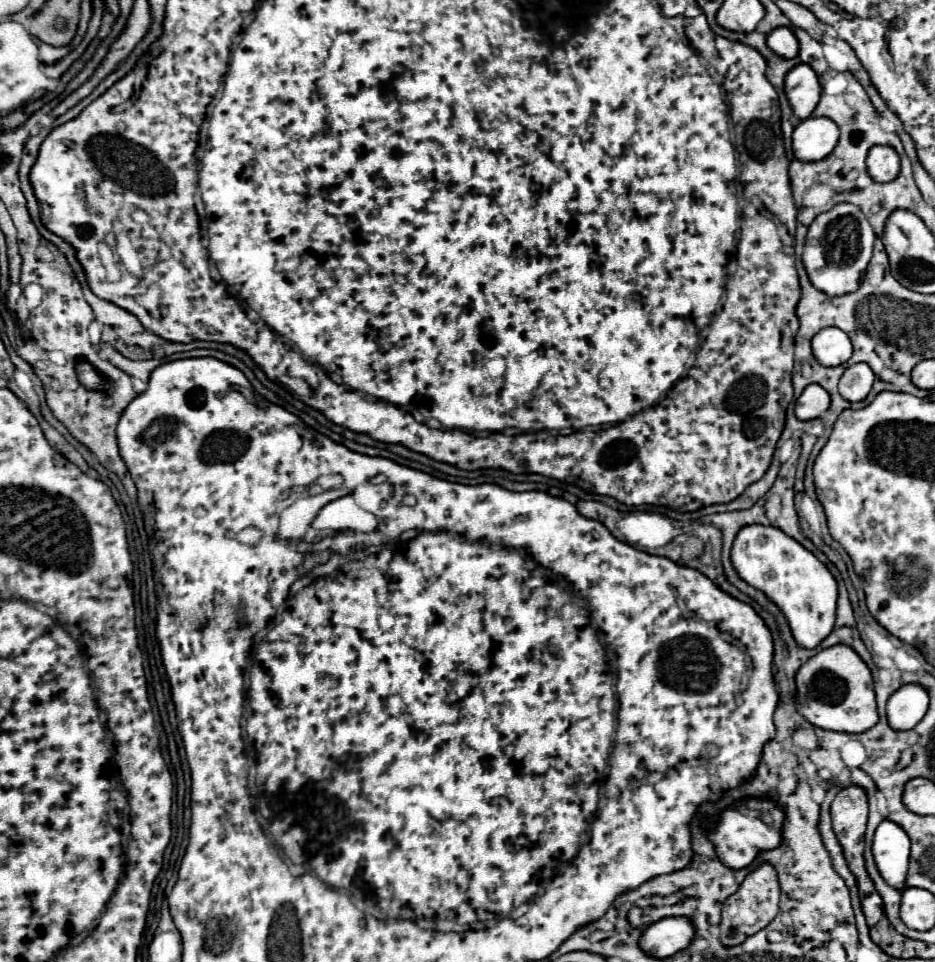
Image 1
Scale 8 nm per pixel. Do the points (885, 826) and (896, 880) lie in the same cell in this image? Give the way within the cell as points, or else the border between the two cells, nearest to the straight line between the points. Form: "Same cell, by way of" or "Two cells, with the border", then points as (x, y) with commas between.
Same cell, by way of (894, 853)

